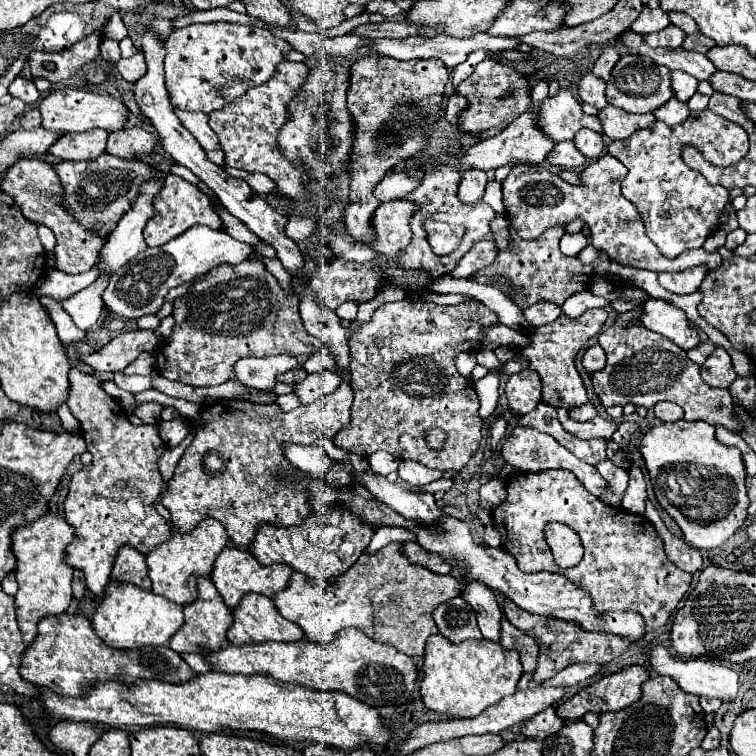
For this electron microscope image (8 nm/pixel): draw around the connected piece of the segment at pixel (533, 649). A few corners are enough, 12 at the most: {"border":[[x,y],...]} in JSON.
{"border":[[505,617],[501,625],[503,649],[521,655],[525,673],[533,673],[539,647],[533,637],[517,631]]}

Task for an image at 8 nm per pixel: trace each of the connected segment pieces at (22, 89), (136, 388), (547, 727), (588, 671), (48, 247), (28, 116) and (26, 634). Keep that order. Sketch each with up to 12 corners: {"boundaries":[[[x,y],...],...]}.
{"boundaries":[[[17,77],[9,93],[25,103],[39,99],[39,89],[31,79]],[[115,373],[113,381],[119,389],[139,393],[153,389],[153,375]],[[549,707],[521,727],[525,737],[545,739],[565,725]],[[569,665],[539,685],[577,685],[597,675],[601,665]],[[45,225],[37,227],[41,243],[47,253],[53,253],[55,235],[45,229]],[[37,107],[23,113],[21,127],[41,127],[41,113]],[[61,513],[11,531],[25,645],[71,603]]]}

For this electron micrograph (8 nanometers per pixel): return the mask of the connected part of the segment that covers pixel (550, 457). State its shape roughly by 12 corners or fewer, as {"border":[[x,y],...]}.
{"border":[[515,427],[505,463],[521,471],[569,469],[595,497],[609,483],[551,435]]}

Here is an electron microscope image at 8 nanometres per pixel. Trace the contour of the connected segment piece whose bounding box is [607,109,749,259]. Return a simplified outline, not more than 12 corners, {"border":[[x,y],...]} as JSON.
{"border":[[709,109],[613,141],[621,193],[669,259],[701,247],[729,205],[683,163],[695,145],[719,167],[749,149]]}

